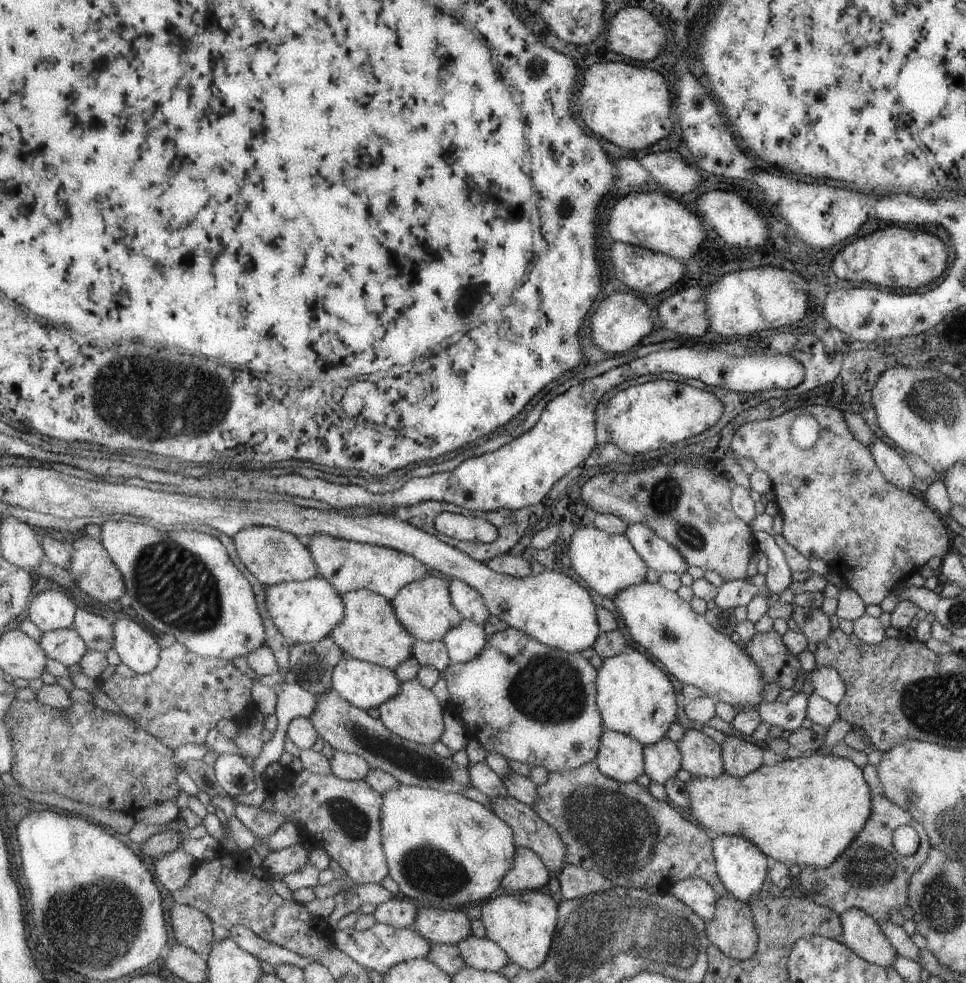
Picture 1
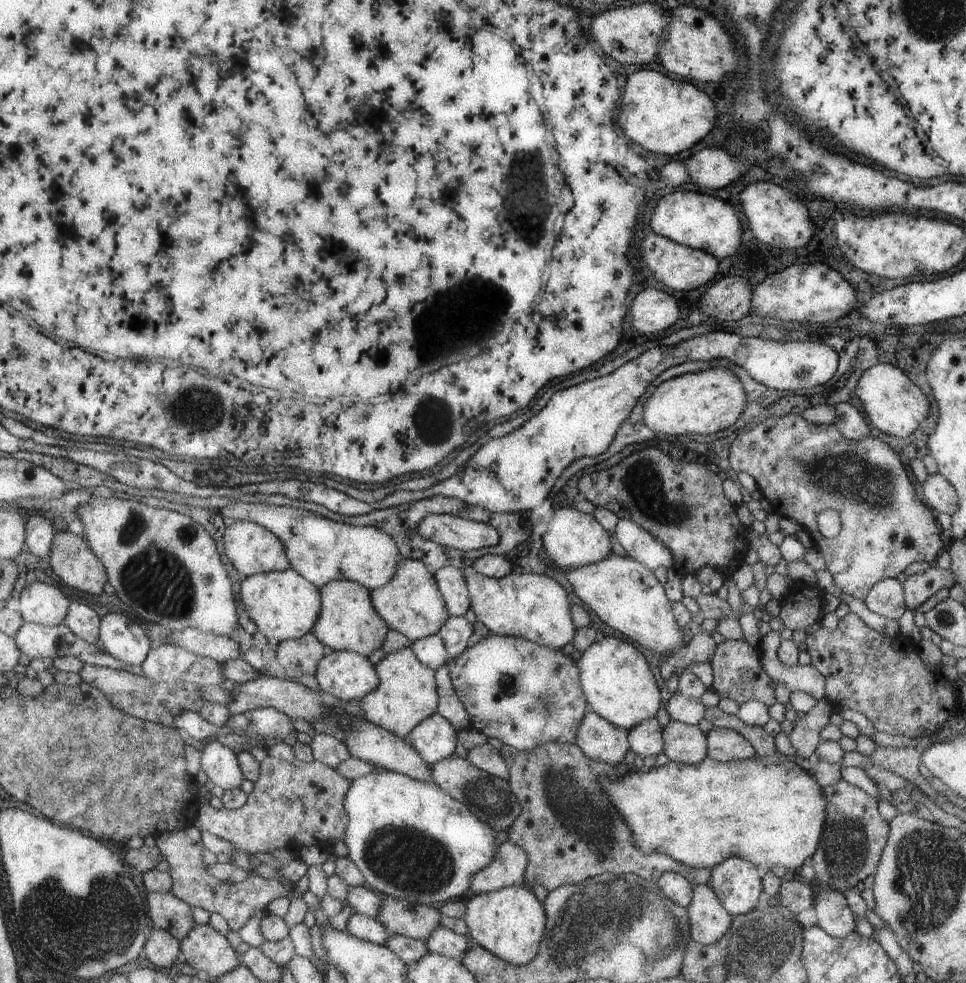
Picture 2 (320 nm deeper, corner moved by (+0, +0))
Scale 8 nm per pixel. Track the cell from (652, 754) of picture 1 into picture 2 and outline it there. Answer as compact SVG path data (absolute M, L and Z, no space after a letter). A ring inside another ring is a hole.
M651 717L635 724L627 731L630 749L644 758L656 756L663 748L662 728L655 717Z

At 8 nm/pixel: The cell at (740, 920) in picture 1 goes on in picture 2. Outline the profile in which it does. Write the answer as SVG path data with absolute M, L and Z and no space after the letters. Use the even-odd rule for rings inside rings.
M692 886L690 903L685 907L690 938L699 944L713 944L729 928L732 916L723 908L710 886Z

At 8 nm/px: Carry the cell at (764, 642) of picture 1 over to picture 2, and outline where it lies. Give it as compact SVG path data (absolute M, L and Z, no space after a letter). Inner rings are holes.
M742 638L724 640L719 643L708 660L712 668L712 683L710 689L717 692L720 698L731 698L737 705L750 700L756 700L766 707L775 703L773 696L772 679L760 666L759 651L751 648Z

